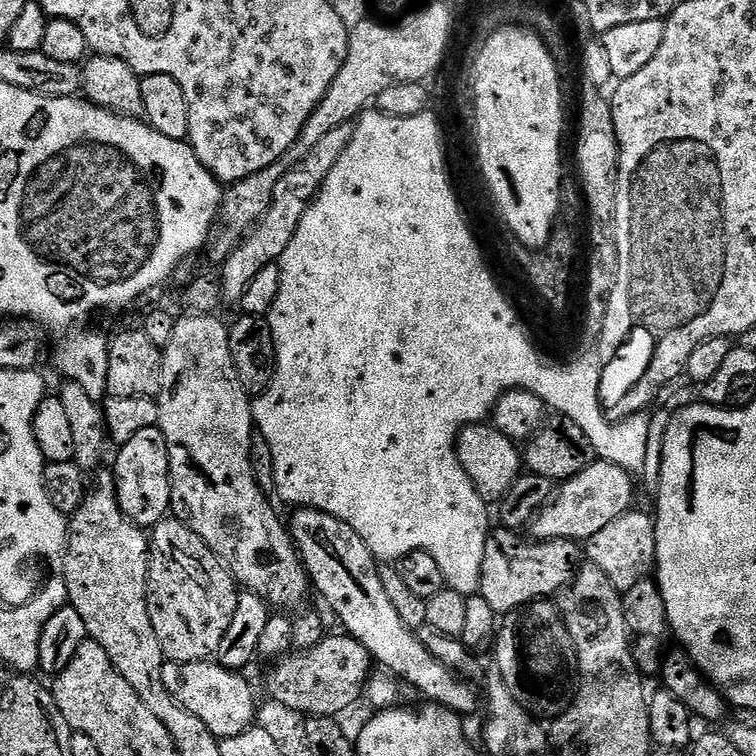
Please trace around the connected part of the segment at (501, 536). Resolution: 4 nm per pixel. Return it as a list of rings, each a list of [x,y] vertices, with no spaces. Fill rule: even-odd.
[[[503,526],[489,531],[486,550],[482,554],[482,566],[480,567],[480,590],[478,595],[486,598],[490,606],[497,614],[507,614],[515,608],[523,608],[525,604],[531,604],[534,600],[555,597],[568,587],[572,577],[576,575],[582,564],[582,548],[574,540],[534,540],[525,538],[520,534]]]

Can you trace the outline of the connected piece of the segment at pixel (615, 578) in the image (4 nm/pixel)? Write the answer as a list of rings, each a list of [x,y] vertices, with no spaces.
[[[636,511],[624,512],[584,542],[584,552],[589,563],[602,570],[610,578],[611,584],[621,592],[627,591],[634,583],[645,579],[655,565],[655,519],[649,513],[647,515]]]

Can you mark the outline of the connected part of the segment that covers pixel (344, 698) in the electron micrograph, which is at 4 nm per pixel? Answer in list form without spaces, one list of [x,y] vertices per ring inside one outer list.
[[[347,634],[339,635],[325,635],[324,640],[313,648],[297,651],[295,655],[289,654],[273,663],[276,665],[268,676],[268,692],[274,703],[292,712],[305,712],[308,718],[336,718],[339,712],[346,711],[359,696],[361,699],[370,678],[368,670],[374,666],[374,659],[366,646],[362,646],[362,642]]]

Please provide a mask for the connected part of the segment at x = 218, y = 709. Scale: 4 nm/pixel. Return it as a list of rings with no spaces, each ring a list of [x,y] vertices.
[[[211,659],[185,664],[165,663],[162,670],[162,682],[166,690],[194,718],[204,723],[217,740],[234,738],[234,734],[242,734],[253,727],[256,716],[256,696],[248,685],[248,680],[240,672],[232,672],[223,668]]]

